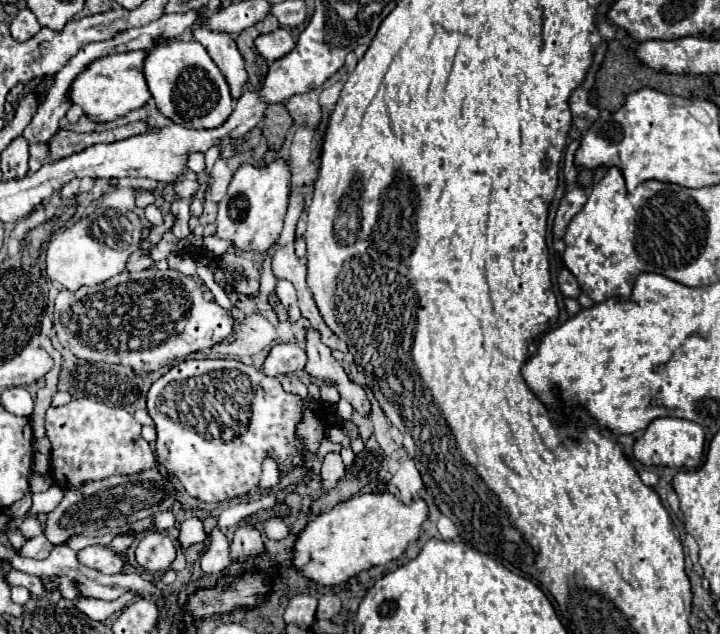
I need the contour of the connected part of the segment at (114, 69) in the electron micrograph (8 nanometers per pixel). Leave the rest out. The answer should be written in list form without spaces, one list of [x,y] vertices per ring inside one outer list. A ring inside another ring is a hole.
[[[128,51],[120,55],[108,55],[96,59],[84,73],[76,77],[70,87],[70,101],[80,105],[82,111],[98,123],[124,117],[128,111],[140,109],[150,99],[150,91],[144,79],[144,59],[148,51]]]

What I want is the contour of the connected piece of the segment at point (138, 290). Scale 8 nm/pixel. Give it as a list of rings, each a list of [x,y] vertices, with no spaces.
[[[144,269],[136,273],[120,273],[100,285],[80,287],[76,293],[60,291],[54,307],[54,327],[60,343],[78,359],[104,361],[128,365],[136,373],[150,373],[172,361],[188,357],[196,351],[222,343],[234,331],[234,317],[230,309],[208,301],[202,295],[202,285],[176,269]]]

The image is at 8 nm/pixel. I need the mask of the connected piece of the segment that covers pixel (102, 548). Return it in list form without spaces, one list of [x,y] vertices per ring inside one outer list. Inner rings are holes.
[[[90,545],[80,549],[78,561],[88,569],[96,569],[100,573],[120,573],[126,565],[126,557],[112,551],[108,545]]]

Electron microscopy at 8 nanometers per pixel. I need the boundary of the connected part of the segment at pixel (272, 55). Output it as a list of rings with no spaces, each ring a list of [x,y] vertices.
[[[278,27],[276,31],[270,31],[266,35],[260,35],[256,37],[256,49],[258,53],[268,61],[276,61],[280,57],[284,57],[286,53],[290,53],[294,49],[294,39],[292,35],[284,29],[284,27]]]

